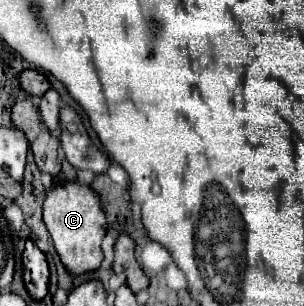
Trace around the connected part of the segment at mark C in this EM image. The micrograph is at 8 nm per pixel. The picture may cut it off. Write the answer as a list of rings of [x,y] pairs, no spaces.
[[[54,180],[44,200],[44,222],[48,226],[56,252],[60,254],[60,260],[70,274],[80,276],[84,272],[100,268],[104,260],[100,244],[106,234],[106,214],[96,190],[80,184],[78,180]]]

